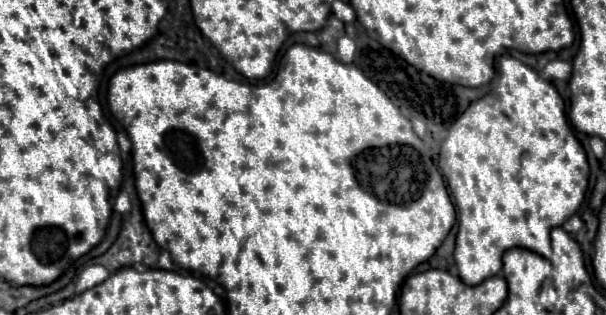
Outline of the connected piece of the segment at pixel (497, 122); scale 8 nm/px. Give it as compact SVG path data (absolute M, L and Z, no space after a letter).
M502 54L498 58L498 78L496 78L496 86L492 88L492 92L478 98L478 100L474 100L456 118L456 122L450 126L448 136L440 144L440 170L444 172L446 180L448 180L454 204L458 208L458 234L456 234L456 246L454 246L454 260L456 260L456 266L460 270L460 278L468 286L476 286L476 284L484 282L486 278L496 276L502 270L502 254L508 248L522 246L522 248L528 248L528 250L532 250L532 252L536 252L540 256L550 256L550 252L552 252L550 250L550 230L564 224L572 214L578 212L578 208L580 208L580 204L584 200L584 192L586 192L586 186L588 186L588 172L590 172L588 162L584 162L584 148L576 140L576 136L574 136L574 132L572 132L572 128L570 128L570 124L566 120L564 102L562 102L560 94L556 92L556 88L550 86L550 82L546 82L530 66L522 64L520 60L516 60L516 58L508 56L508 54Z

